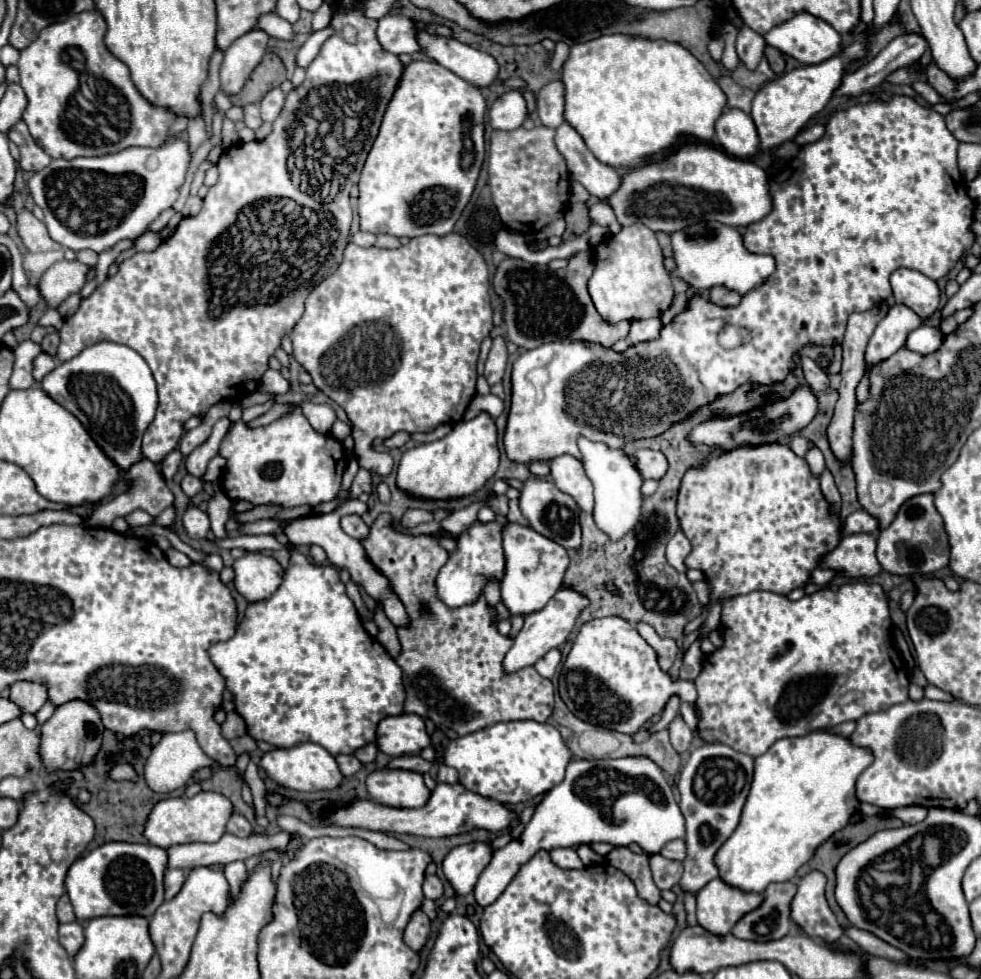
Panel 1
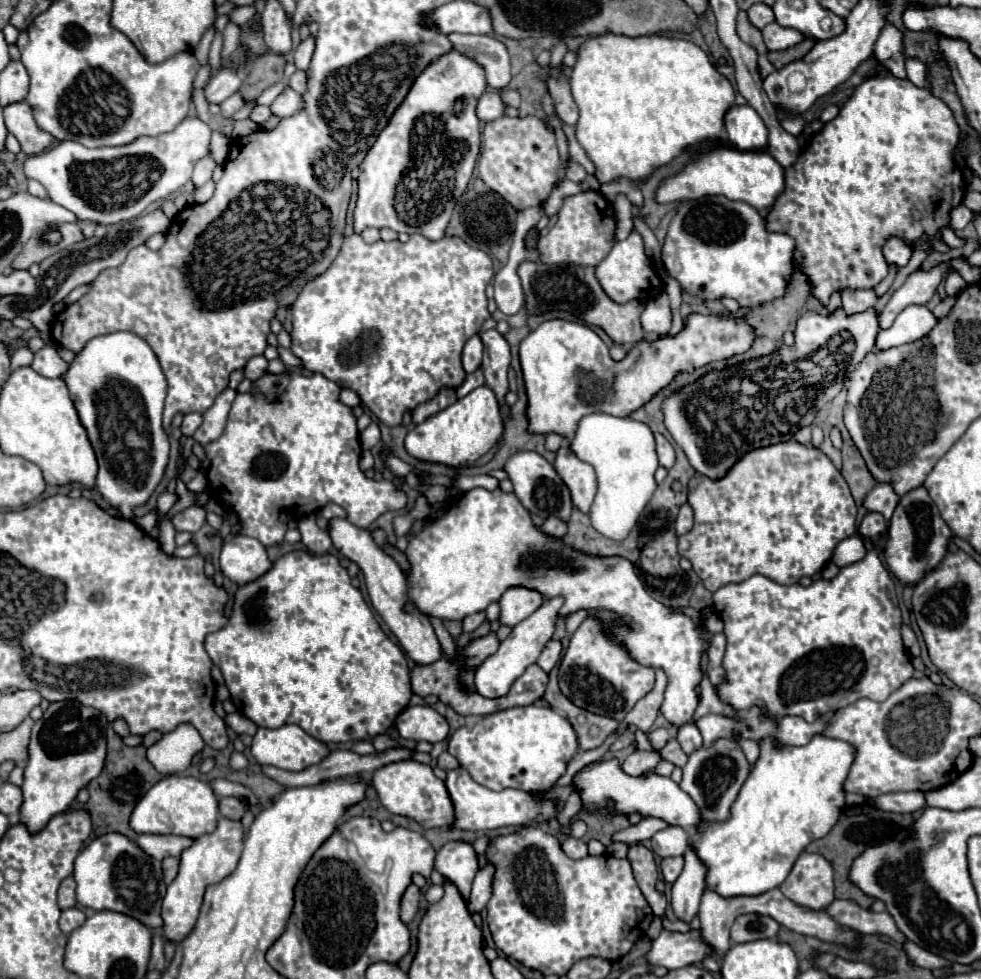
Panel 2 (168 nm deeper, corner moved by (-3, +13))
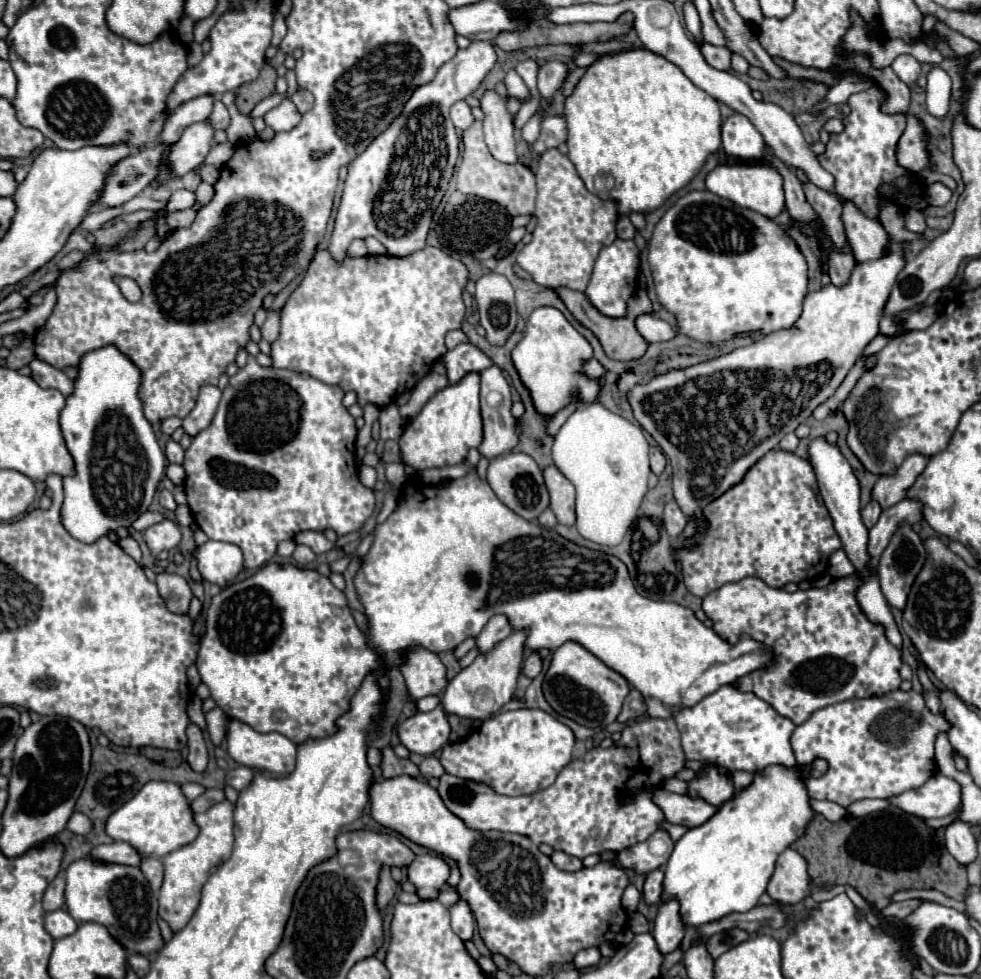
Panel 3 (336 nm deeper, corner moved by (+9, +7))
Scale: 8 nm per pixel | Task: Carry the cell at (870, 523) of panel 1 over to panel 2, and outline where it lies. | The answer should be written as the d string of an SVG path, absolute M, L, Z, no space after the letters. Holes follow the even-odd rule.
M878 484L864 498L864 508L868 512L880 512L886 520L890 520L896 504L898 504L898 496L894 494L894 490L892 490L890 484Z

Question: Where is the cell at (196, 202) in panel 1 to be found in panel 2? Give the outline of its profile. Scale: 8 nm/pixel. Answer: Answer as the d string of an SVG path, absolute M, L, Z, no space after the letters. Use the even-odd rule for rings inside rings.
M210 156L202 158L202 160L194 166L194 174L192 174L192 184L194 184L194 188L204 186L204 184L212 178L214 166L216 166L216 164L214 164L214 160L212 160Z

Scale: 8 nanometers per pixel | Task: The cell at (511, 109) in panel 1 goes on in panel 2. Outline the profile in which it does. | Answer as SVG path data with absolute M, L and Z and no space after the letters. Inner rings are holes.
M488 90L482 94L482 98L478 100L478 108L476 108L476 114L482 122L492 122L500 116L504 116L504 110L506 110L506 102L500 98L500 92L496 90Z

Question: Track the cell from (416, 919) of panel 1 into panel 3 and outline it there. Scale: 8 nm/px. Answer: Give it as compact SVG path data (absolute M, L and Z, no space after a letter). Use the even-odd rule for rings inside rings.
M382 866L378 876L378 886L376 886L376 904L382 912L388 906L388 902L396 896L396 892L398 892L398 884L390 876L390 866Z

